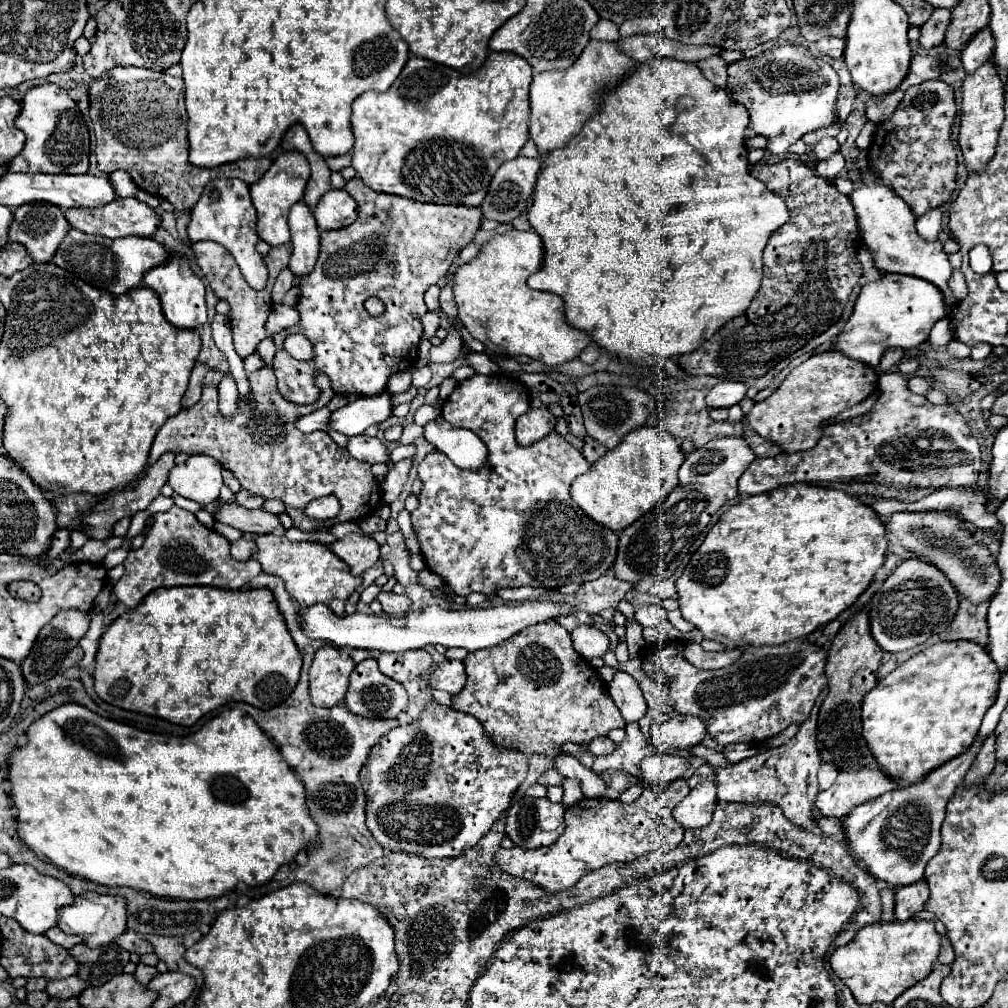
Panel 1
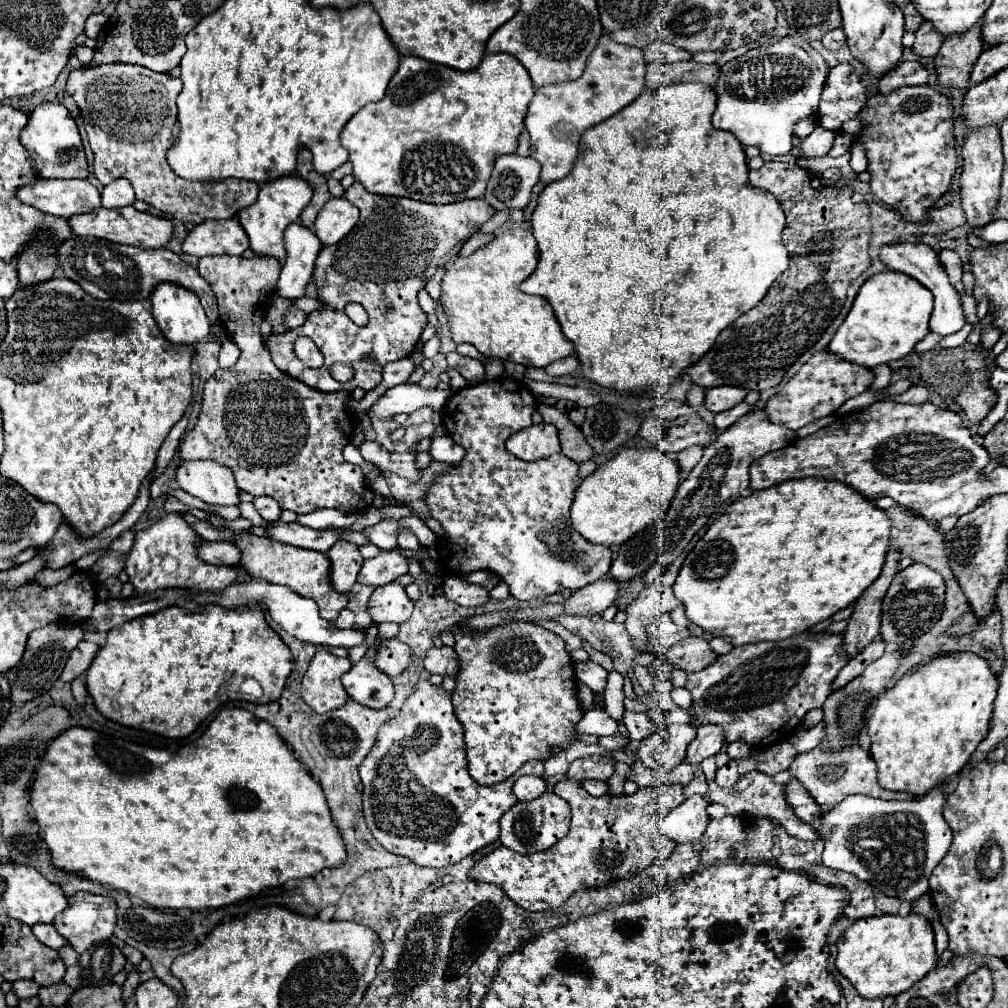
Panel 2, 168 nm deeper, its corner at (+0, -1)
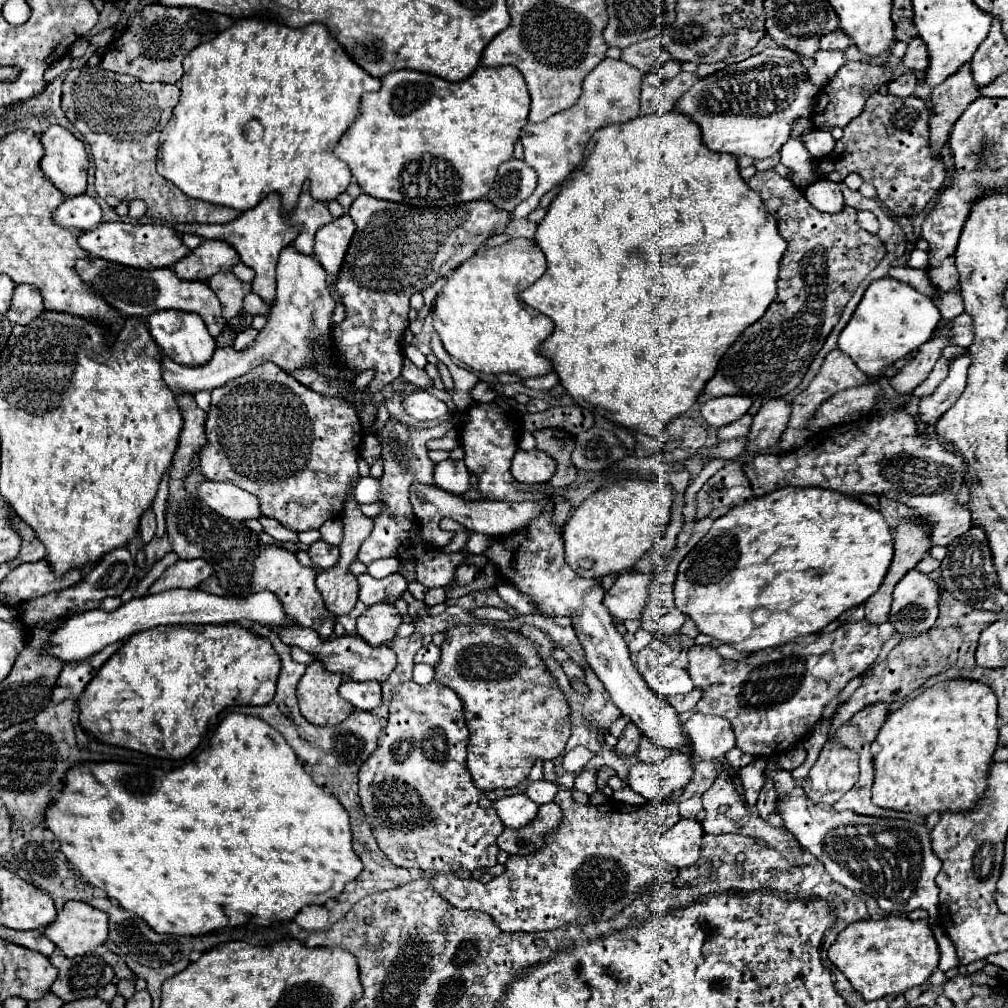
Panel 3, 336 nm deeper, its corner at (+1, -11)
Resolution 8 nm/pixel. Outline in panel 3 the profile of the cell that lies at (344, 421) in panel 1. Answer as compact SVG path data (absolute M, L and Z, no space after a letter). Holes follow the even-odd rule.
M416 391L416 393L408 395L404 401L404 409L408 415L412 415L418 421L438 419L448 413L448 407L440 399L430 395L428 391Z

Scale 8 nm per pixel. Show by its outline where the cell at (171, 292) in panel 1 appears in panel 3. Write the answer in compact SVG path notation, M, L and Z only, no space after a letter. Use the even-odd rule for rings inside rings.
M156 311L154 315L148 317L148 323L150 323L150 335L162 347L162 351L170 355L170 359L174 359L174 363L180 363L186 367L200 367L200 365L206 365L208 359L212 359L212 353L216 349L216 339L206 331L206 325L202 323L202 319L198 319L198 315L190 315L186 311L182 313Z

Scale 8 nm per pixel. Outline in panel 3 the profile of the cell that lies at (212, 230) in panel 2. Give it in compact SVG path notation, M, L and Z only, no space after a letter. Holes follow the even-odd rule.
M204 241L188 257L174 265L174 273L184 281L208 281L212 275L232 271L240 263L234 247L222 241Z

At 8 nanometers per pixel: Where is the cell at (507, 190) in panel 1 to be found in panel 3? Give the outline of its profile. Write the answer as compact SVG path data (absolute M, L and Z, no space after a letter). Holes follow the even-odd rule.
M510 159L500 165L490 193L486 195L496 207L512 211L536 187L536 171L522 159Z

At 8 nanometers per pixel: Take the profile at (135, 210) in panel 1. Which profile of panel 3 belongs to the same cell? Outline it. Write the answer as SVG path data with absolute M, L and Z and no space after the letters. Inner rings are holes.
M102 223L94 231L82 233L78 239L80 247L88 251L92 257L100 257L118 265L134 267L134 269L162 269L172 267L182 257L190 255L190 249L182 243L182 239L164 225L130 225L130 223Z

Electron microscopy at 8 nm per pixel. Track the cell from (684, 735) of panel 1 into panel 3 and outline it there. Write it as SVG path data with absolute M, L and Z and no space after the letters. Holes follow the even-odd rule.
M670 753L660 765L636 763L630 767L628 785L648 801L666 801L692 779L692 761L684 753Z

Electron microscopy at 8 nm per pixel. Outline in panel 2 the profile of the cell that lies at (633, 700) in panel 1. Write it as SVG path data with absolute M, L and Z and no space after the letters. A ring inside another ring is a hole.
M625 711L623 723L633 741L643 741L645 737L651 737L657 731L653 721L645 713L637 713L637 711Z

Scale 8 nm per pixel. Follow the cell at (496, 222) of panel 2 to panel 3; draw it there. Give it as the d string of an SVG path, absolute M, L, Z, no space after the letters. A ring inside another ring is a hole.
M606 57L602 63L598 63L598 67L594 67L594 71L590 71L590 75L586 75L582 99L578 99L574 107L552 115L542 123L524 125L520 133L520 141L524 145L524 161L538 173L538 185L534 193L512 211L512 219L526 217L540 205L544 193L562 185L568 179L574 167L582 163L586 143L594 135L594 131L612 123L626 123L638 117L642 77L644 75L628 63Z

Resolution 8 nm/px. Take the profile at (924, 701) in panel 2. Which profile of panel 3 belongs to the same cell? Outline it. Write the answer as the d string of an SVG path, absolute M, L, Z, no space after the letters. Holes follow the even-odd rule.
M954 679L954 681L946 681L940 685L934 685L930 689L926 689L922 695L918 695L916 699L904 703L898 711L890 713L886 723L882 725L876 743L880 745L880 753L874 757L874 787L872 787L872 803L876 807L884 807L884 809L894 809L894 811L904 811L904 813L914 813L914 815L922 815L928 817L930 813L964 813L976 807L976 803L984 797L988 783L988 771L992 767L992 755L998 747L998 715L996 715L996 699L994 699L994 691L990 691L990 687L982 685L982 683L970 683L968 679Z

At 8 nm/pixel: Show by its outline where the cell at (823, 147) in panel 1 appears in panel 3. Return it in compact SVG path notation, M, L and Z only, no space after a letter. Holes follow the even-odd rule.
M822 129L810 131L802 141L804 141L804 147L810 151L810 155L816 159L820 159L822 155L828 155L828 151L836 143L834 137L830 135L830 131L822 131Z

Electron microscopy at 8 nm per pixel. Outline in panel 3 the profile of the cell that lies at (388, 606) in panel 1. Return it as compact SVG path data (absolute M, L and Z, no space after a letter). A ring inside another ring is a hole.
M378 603L368 607L356 621L356 633L372 647L388 643L394 639L398 625L402 623L402 615L396 607L388 607L388 603Z

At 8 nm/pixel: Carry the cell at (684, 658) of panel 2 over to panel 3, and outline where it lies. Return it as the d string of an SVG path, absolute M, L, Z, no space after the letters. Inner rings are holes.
M662 665L662 667L654 667L650 671L646 671L642 675L642 679L646 681L648 687L652 687L652 691L664 701L672 695L686 695L694 689L694 683L688 675L686 669L678 669L674 665Z

